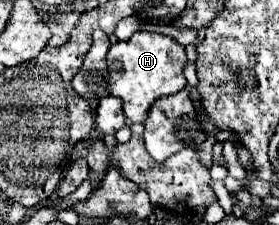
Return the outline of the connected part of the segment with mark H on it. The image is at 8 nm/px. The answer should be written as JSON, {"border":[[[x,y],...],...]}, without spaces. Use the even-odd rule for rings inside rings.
{"border":[[[137,32],[127,42],[117,42],[107,54],[109,68],[109,92],[123,100],[123,114],[129,122],[145,122],[147,110],[159,96],[177,94],[187,86],[183,68],[187,64],[185,46],[173,38],[151,32]]]}

